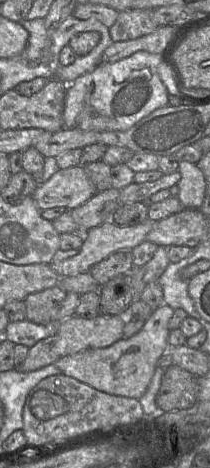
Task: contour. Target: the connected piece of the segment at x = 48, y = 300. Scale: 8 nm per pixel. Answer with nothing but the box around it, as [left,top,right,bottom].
[24,285,67,325]

